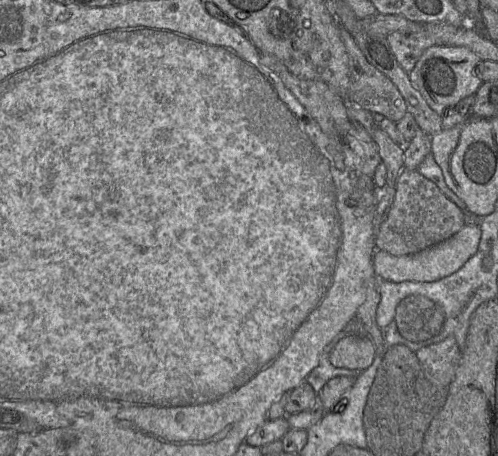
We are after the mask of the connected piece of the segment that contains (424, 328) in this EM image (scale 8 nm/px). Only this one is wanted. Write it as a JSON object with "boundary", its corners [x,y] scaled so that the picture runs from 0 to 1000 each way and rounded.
{"boundary":[[[849,647],[809,654],[793,680],[793,706],[803,735],[829,750],[861,746],[892,713],[890,675]]]}

